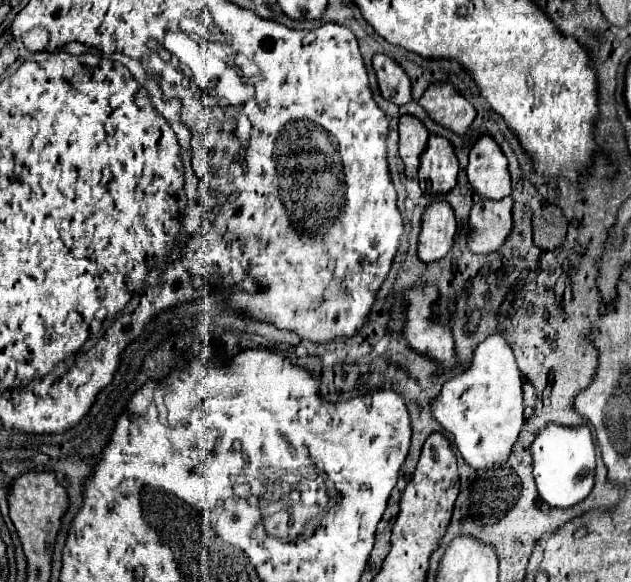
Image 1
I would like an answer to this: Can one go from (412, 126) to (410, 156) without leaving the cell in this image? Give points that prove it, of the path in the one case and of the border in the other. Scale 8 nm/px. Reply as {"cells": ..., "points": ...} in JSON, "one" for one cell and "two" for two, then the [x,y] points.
{"cells":"one","points":[[414,141]]}

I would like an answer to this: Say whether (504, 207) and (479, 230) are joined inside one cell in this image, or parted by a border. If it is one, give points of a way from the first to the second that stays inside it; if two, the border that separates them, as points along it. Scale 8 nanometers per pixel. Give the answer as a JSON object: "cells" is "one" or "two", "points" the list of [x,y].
{"cells":"one","points":[[502,224]]}

